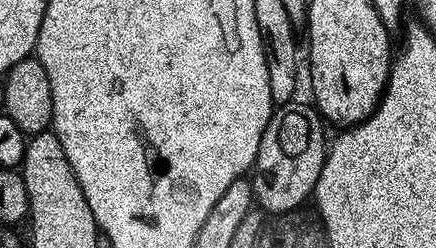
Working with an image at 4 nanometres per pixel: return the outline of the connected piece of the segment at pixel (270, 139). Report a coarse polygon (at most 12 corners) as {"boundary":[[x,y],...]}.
{"boundary":[[276,107],[250,177],[258,207],[312,199],[325,159],[314,107]]}

